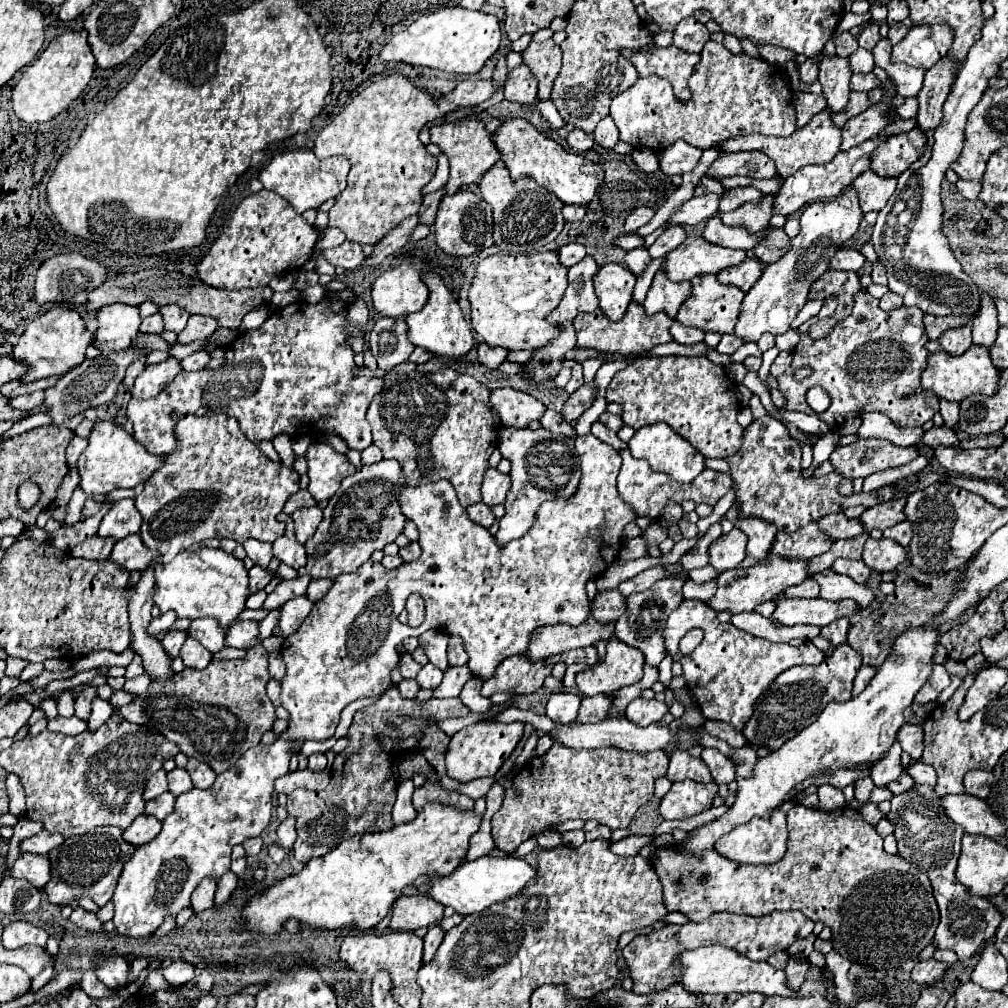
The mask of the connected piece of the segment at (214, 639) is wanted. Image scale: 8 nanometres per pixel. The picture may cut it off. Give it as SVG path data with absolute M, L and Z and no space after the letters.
M209 617L195 619L189 627L189 637L197 639L211 653L217 653L225 647L225 629L221 629L217 621L209 621Z

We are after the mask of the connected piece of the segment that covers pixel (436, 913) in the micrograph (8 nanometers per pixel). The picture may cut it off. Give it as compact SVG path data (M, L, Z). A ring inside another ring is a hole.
M399 897L393 905L389 929L413 931L417 927L431 927L443 919L443 905L437 905L431 897Z

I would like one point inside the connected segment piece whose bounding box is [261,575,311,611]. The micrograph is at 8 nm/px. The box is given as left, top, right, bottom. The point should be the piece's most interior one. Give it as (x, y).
(286, 590)

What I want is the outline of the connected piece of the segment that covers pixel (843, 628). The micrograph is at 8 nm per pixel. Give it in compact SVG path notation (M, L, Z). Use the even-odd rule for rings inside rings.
M843 617L839 621L833 621L833 623L825 625L821 629L821 637L825 637L831 643L831 647L835 649L837 645L841 645L841 643L847 641L847 631L849 631L849 619Z

